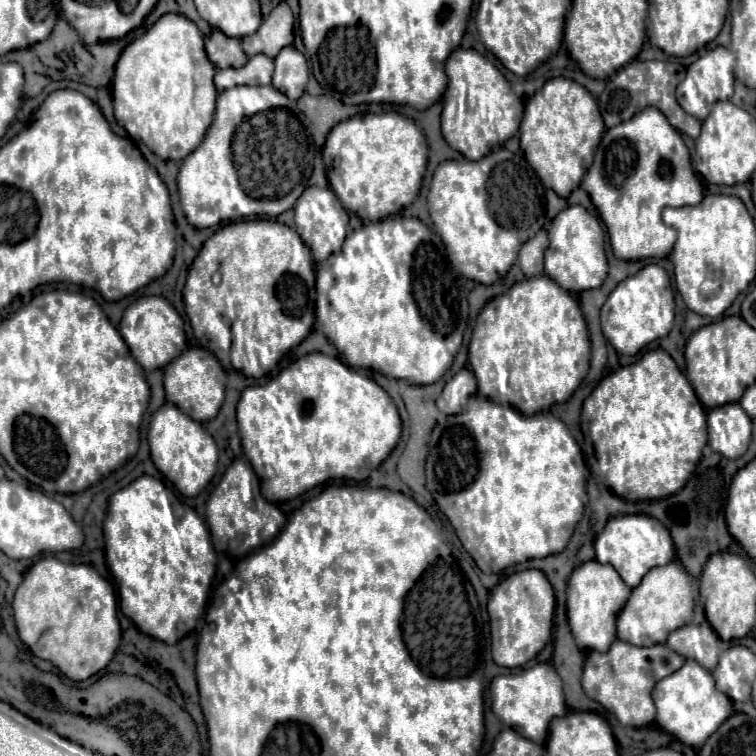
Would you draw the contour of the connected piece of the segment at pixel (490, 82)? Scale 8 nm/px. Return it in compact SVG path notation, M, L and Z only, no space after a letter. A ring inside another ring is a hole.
M454 50L446 60L446 74L448 88L442 110L442 136L468 160L480 160L518 132L524 102L512 92L504 74L474 50Z

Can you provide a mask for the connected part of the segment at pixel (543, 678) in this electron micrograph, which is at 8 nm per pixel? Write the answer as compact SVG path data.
M550 662L536 664L516 674L496 676L490 684L490 694L492 694L492 712L498 716L498 720L508 724L516 732L522 732L520 736L534 742L546 740L548 720L552 720L554 716L566 714L562 680Z

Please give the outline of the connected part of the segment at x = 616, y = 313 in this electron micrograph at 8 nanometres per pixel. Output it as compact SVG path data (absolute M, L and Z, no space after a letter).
M648 264L638 274L622 280L600 310L600 324L606 340L616 348L616 352L628 356L634 356L646 344L668 336L674 324L674 294L668 272L656 264Z

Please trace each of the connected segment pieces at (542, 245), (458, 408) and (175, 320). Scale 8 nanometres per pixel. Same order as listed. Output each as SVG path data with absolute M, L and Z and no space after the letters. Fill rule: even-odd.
M540 230L532 240L528 240L518 256L518 264L526 276L538 276L544 272L544 250L548 246L546 230Z
M462 368L446 382L440 398L436 400L436 406L444 414L460 414L462 410L466 410L466 402L474 392L476 392L476 378L472 376L472 370Z
M144 296L130 304L124 310L124 316L118 326L122 338L126 340L132 356L136 362L148 372L156 368L164 368L170 360L174 360L186 346L186 336L184 336L184 322L180 314L174 310L174 306L162 298L162 296Z

